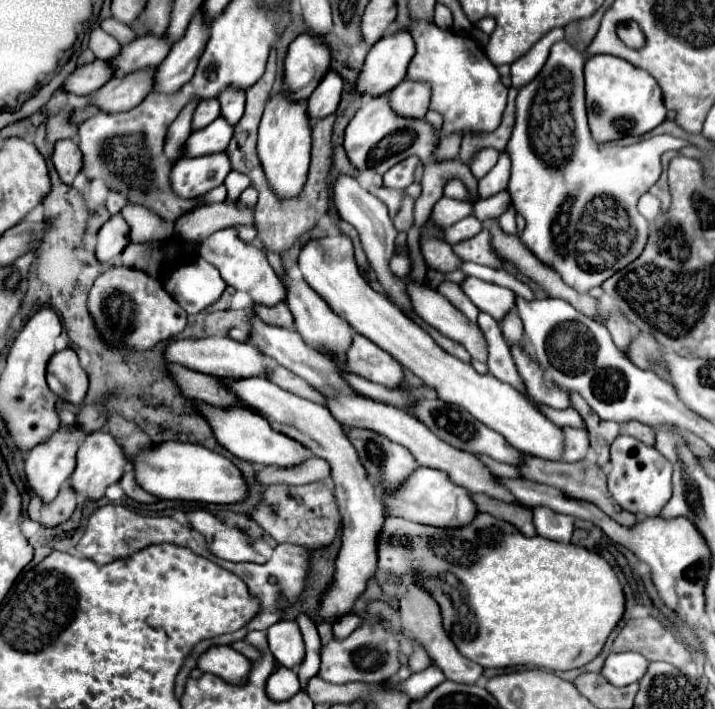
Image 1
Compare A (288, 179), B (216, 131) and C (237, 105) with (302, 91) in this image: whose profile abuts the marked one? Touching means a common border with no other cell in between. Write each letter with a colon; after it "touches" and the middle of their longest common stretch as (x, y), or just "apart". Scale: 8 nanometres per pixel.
A: touches (292, 98)
B: apart
C: apart

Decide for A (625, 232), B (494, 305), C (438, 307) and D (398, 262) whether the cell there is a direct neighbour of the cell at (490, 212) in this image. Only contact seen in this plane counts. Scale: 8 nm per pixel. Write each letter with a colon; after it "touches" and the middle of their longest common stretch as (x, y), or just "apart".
A: touches (510, 197)
B: apart
C: apart
D: apart

